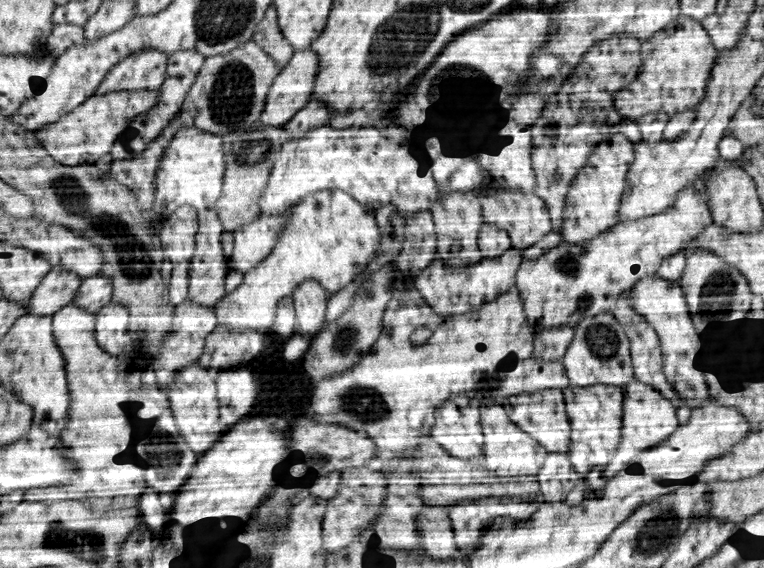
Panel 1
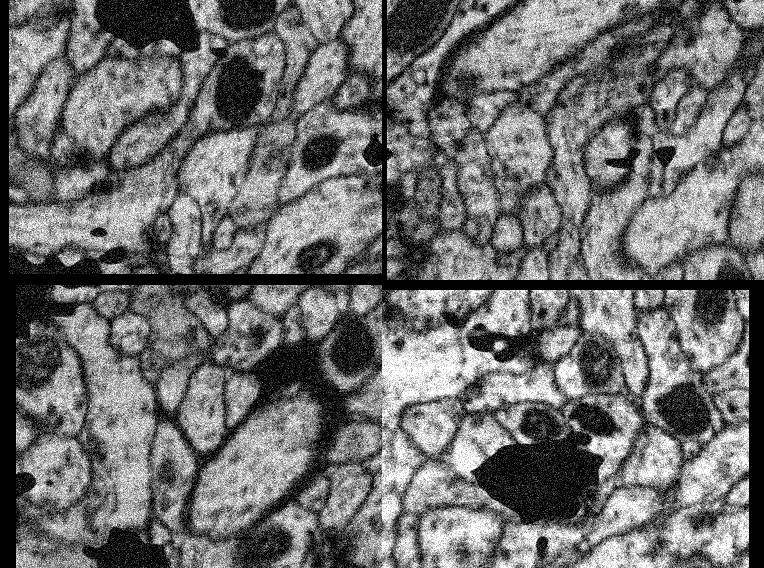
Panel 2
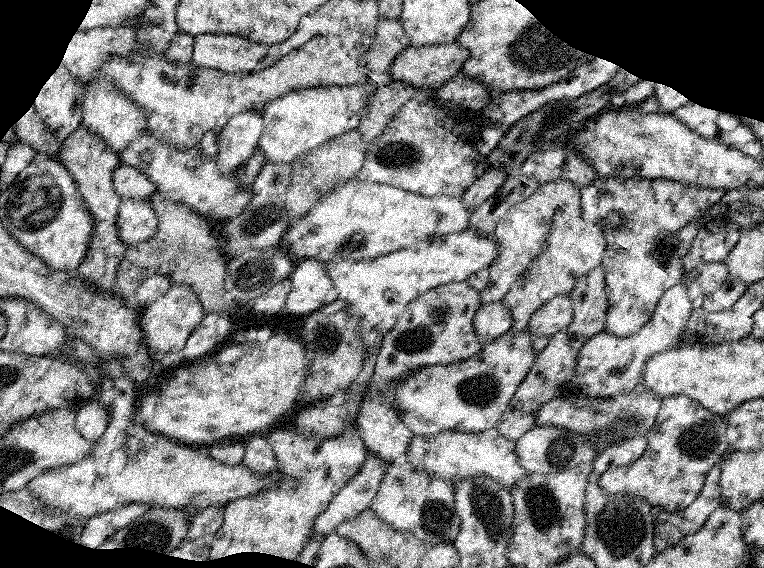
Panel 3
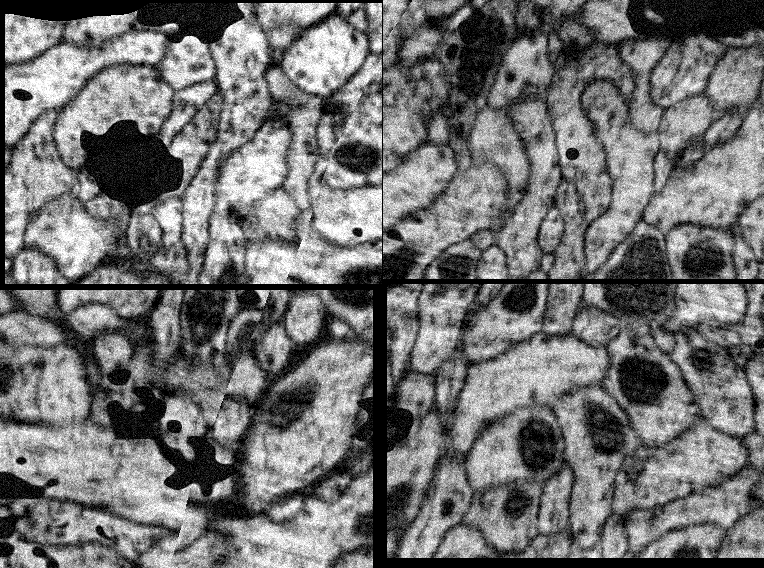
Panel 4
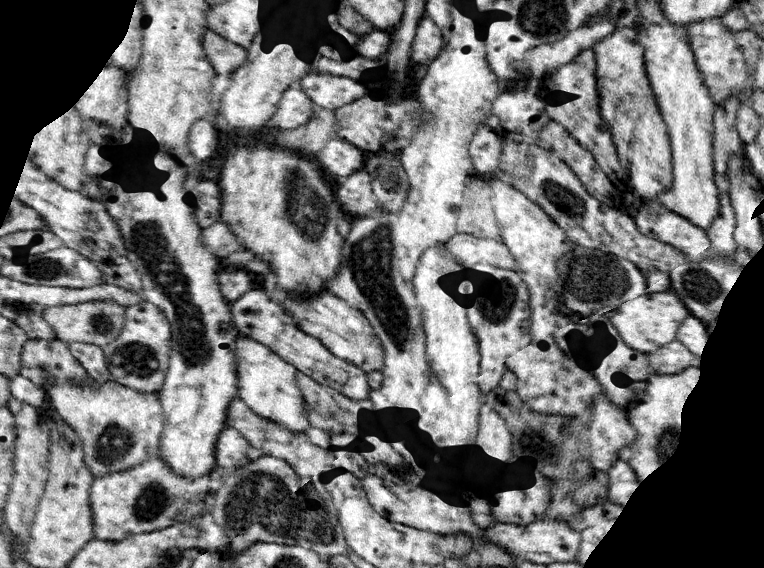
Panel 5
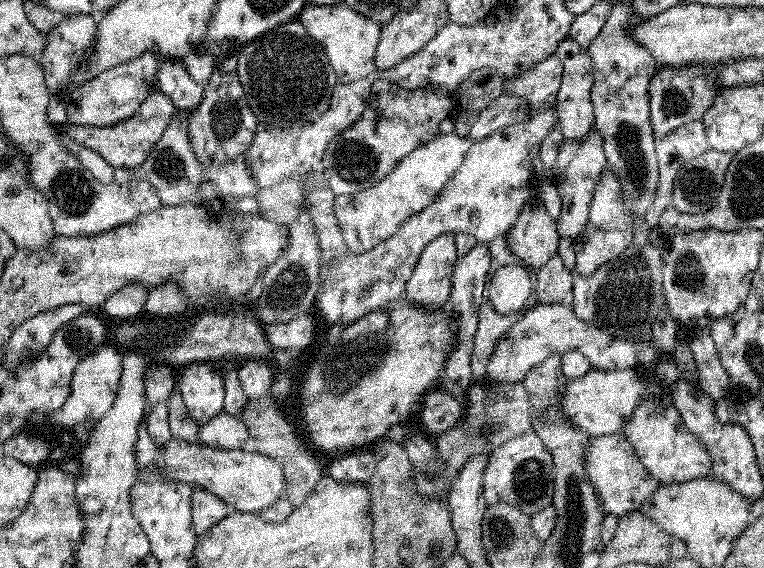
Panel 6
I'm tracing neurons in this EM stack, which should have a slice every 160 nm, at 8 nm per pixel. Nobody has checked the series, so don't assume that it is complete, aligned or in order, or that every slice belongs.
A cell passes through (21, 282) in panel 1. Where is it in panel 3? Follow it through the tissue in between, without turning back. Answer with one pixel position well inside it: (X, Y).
(57, 97)

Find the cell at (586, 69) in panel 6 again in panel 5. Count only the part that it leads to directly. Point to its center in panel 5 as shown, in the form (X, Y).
(548, 541)

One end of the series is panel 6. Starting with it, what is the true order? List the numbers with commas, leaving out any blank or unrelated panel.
6, 5, 4, 3, 2, 1

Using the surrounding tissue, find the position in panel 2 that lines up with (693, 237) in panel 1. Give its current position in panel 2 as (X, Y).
(700, 236)

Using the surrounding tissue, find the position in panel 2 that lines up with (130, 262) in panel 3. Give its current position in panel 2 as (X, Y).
(143, 370)

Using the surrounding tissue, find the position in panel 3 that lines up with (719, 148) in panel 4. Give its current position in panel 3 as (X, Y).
(748, 343)

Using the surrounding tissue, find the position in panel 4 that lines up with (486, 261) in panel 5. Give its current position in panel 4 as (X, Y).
(332, 174)

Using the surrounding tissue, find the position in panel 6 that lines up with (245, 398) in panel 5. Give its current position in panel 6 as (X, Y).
(531, 363)

